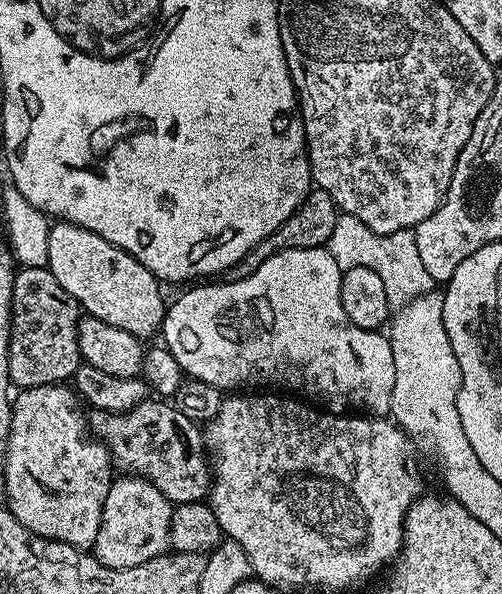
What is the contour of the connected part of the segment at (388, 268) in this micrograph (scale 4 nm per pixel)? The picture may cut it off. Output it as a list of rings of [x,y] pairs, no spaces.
[[[340,212],[336,219],[335,228],[326,243],[335,263],[341,271],[355,268],[374,270],[383,280],[383,289],[386,290],[387,301],[390,308],[400,309],[405,307],[415,297],[426,295],[436,288],[431,273],[424,268],[414,230],[400,230],[397,233],[377,234],[367,229],[363,221],[345,212]]]

